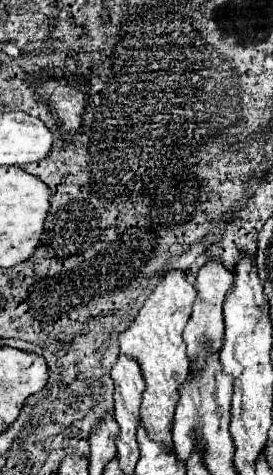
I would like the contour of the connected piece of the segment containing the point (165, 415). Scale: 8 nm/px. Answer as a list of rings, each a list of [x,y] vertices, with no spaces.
[[[170,270],[156,290],[150,294],[138,316],[134,318],[132,326],[120,334],[120,352],[134,358],[142,370],[146,390],[142,394],[142,408],[140,420],[148,432],[148,438],[162,444],[164,448],[172,450],[172,420],[174,408],[180,398],[180,386],[188,382],[188,356],[186,344],[182,340],[184,326],[190,318],[190,310],[194,306],[196,290],[188,284],[186,274],[180,270]]]

